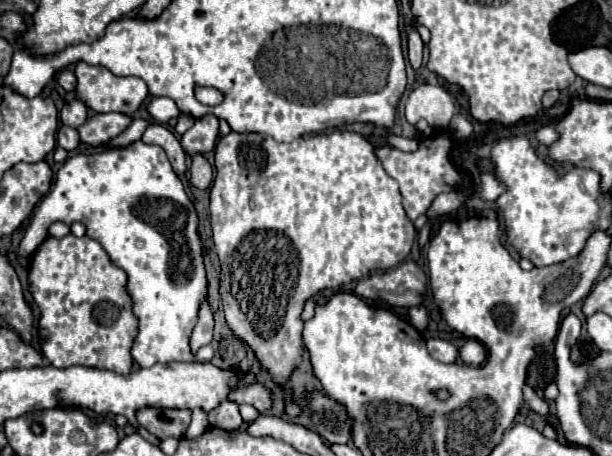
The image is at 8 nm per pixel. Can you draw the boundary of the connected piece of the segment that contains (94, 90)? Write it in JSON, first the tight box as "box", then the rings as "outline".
{"box":[74,61,148,115],"outline":[[[80,61],[76,65],[74,73],[76,73],[76,79],[78,79],[76,93],[86,103],[86,107],[92,109],[94,113],[120,111],[120,113],[126,113],[126,115],[134,115],[148,97],[148,87],[142,79],[138,79],[138,77],[116,77],[114,73],[110,73],[102,65],[88,65],[88,63]]]}

